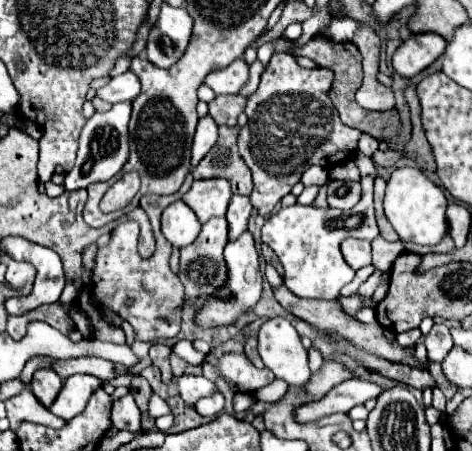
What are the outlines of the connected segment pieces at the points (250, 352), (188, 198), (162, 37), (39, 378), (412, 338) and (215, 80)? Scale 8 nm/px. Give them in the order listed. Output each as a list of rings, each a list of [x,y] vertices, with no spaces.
[[[248,337],[244,346],[244,352],[248,359],[250,359],[258,369],[264,369],[264,363],[262,363],[262,359],[260,359],[257,345],[257,338]]]
[[[226,179],[194,181],[190,191],[182,197],[182,201],[196,213],[200,223],[206,223],[212,217],[226,215],[230,199],[232,199],[232,191]]]
[[[162,5],[162,15],[158,15],[154,31],[150,31],[146,41],[146,55],[156,67],[168,69],[178,57],[184,55],[190,37],[192,37],[194,19],[186,9],[174,9],[170,5]]]
[[[38,369],[32,377],[32,393],[46,409],[54,403],[60,387],[62,387],[62,379],[54,369]]]
[[[410,329],[410,331],[404,331],[404,333],[398,333],[396,335],[396,341],[402,345],[402,347],[412,347],[418,343],[418,339],[422,337],[420,329]]]
[[[236,59],[230,67],[210,73],[204,83],[218,95],[222,93],[232,95],[238,93],[246,85],[246,81],[248,81],[248,63],[244,59]]]

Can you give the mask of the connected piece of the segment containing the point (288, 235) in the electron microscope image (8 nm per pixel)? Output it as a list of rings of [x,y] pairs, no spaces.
[[[372,175],[362,177],[362,199],[358,205],[354,205],[350,211],[340,211],[340,209],[316,209],[314,205],[292,205],[286,209],[280,209],[276,215],[272,215],[264,227],[262,227],[262,241],[272,247],[272,251],[278,255],[278,259],[284,265],[284,285],[296,293],[298,297],[310,297],[310,299],[336,299],[346,283],[354,279],[354,271],[350,265],[344,261],[340,253],[340,241],[344,237],[358,237],[372,241],[380,235],[378,225],[376,225],[376,215],[374,215],[374,203],[372,203]]]

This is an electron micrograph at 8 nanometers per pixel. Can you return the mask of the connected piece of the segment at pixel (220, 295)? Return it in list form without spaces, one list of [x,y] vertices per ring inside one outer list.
[[[248,231],[242,237],[238,237],[238,241],[232,241],[226,245],[224,259],[228,267],[226,283],[216,293],[212,293],[204,301],[204,305],[198,307],[194,313],[194,323],[202,329],[216,329],[216,327],[236,323],[246,311],[250,311],[260,301],[260,295],[262,295],[262,275],[258,269],[258,253],[254,249],[254,239]]]

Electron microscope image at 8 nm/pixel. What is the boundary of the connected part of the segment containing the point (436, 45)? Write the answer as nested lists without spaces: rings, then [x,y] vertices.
[[[436,33],[412,35],[396,49],[392,57],[394,71],[402,77],[414,77],[424,71],[430,63],[434,63],[444,53],[446,45],[448,43]]]

